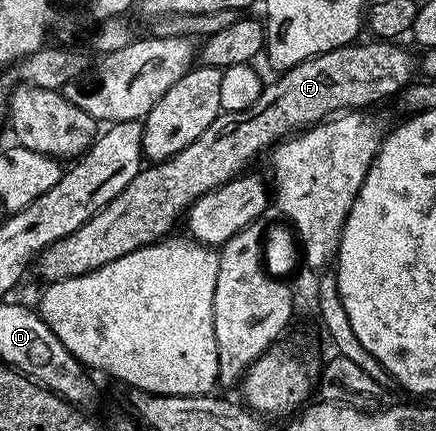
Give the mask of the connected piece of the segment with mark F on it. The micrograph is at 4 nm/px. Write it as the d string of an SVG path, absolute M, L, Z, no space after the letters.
M373 39L373 44L360 44L353 42L342 46L338 50L330 50L321 56L315 56L309 60L303 60L286 72L281 72L275 78L276 81L265 83L262 94L254 106L237 112L221 112L206 130L186 150L174 154L168 160L149 163L141 167L140 173L133 178L130 186L118 194L118 198L111 200L101 212L94 214L74 234L54 242L45 248L38 257L38 265L44 271L45 281L65 280L81 276L87 272L98 270L134 250L144 248L148 244L155 244L169 235L168 232L176 223L181 223L182 217L191 208L196 200L202 198L207 192L213 192L216 188L236 179L245 171L244 168L251 160L256 160L260 155L267 153L276 147L282 140L295 136L297 132L303 132L306 128L312 128L316 124L322 124L325 120L343 114L349 110L368 110L379 100L388 100L399 97L400 93L413 83L417 75L418 64L404 48L399 48L399 43L389 42L384 39Z

